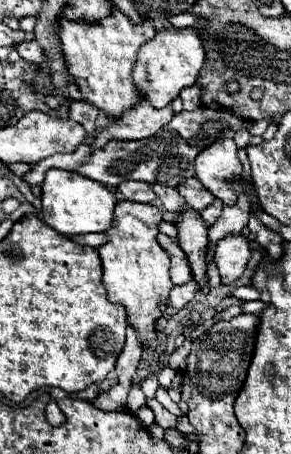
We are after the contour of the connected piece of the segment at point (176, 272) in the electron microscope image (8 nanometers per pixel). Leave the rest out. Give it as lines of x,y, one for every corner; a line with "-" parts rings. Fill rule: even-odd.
160,233
158,235
158,243
166,249
166,253
170,255
170,261
172,261
172,281
176,285
182,285
182,283
188,283
192,279
192,273
190,273
190,263
186,261
186,255
182,253
180,245
176,245
176,241
172,241
168,235

